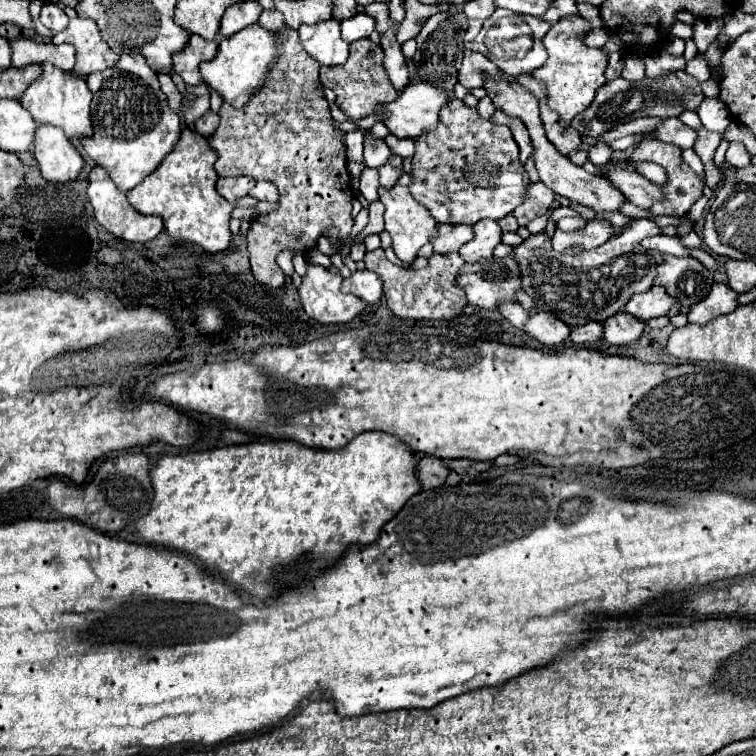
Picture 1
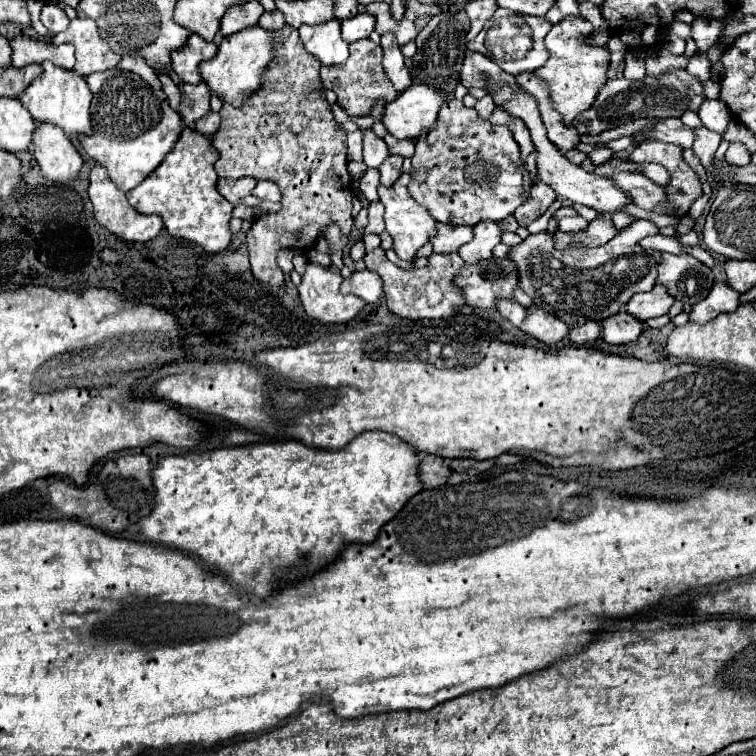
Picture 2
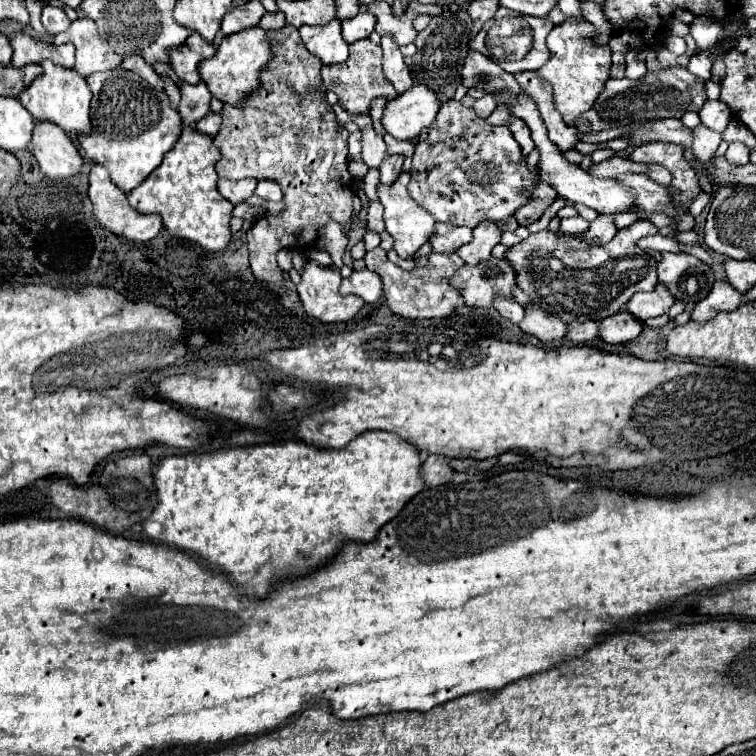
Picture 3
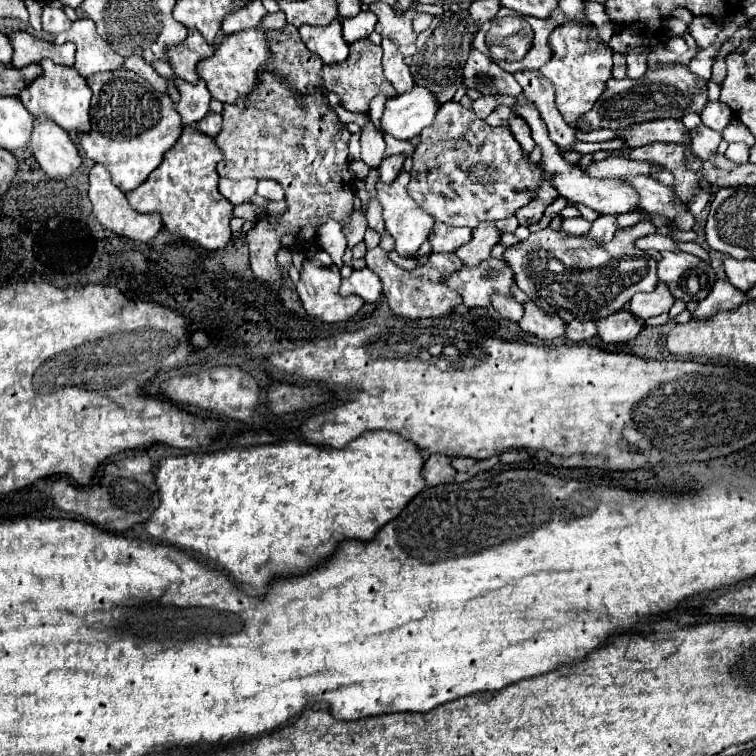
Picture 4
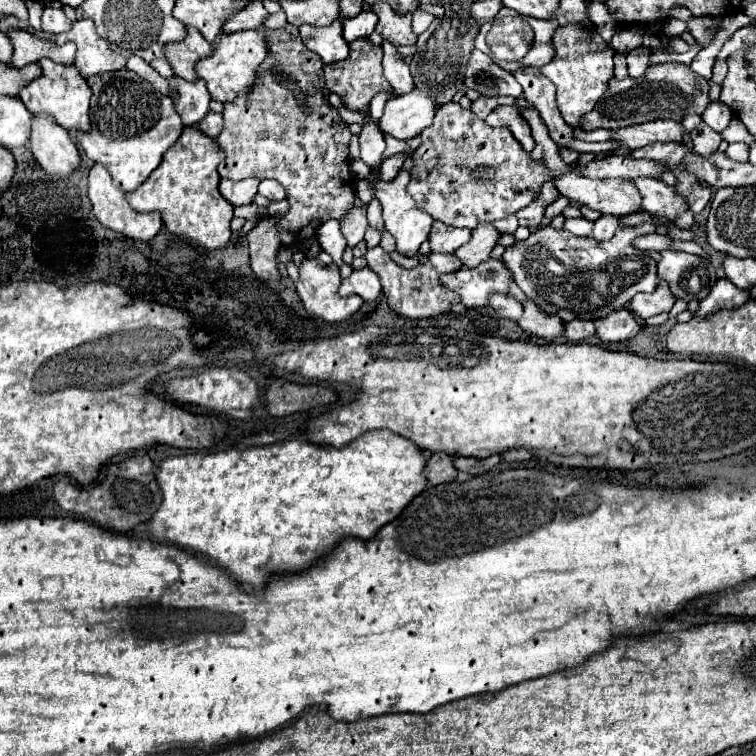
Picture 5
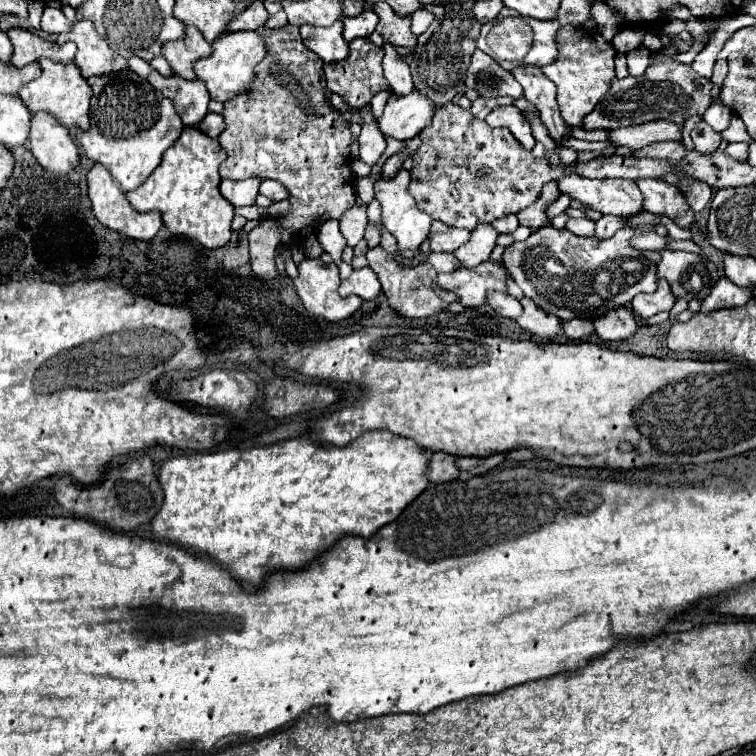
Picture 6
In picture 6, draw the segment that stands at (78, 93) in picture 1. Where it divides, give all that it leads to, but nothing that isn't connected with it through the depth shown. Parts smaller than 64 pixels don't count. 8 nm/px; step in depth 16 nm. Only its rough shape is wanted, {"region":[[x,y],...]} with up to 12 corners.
{"region":[[40,60],[40,78],[20,88],[30,112],[66,128],[90,126],[92,88],[76,64]]}

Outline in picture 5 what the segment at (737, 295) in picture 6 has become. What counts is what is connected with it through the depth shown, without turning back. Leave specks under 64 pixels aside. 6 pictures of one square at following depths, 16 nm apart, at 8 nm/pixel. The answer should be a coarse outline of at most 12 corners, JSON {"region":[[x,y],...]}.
{"region":[[728,278],[714,284],[696,314],[708,316],[738,308],[750,300],[750,290]]}

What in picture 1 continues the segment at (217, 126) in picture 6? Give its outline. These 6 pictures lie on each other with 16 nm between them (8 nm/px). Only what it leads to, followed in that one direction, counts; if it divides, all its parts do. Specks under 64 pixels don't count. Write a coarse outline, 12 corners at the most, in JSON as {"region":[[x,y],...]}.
{"region":[[210,110],[196,120],[196,132],[212,136],[220,116]]}

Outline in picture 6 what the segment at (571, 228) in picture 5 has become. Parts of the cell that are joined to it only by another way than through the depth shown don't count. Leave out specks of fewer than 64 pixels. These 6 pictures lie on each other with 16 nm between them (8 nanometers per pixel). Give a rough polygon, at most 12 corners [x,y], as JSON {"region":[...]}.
{"region":[[570,218],[566,228],[578,236],[594,234],[594,220]]}

